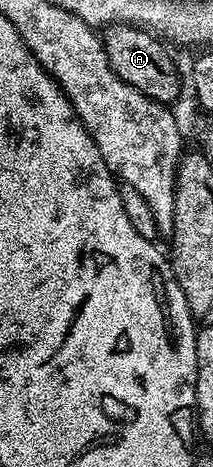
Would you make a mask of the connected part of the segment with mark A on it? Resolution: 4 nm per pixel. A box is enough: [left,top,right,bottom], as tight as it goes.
[102,24,180,104]

